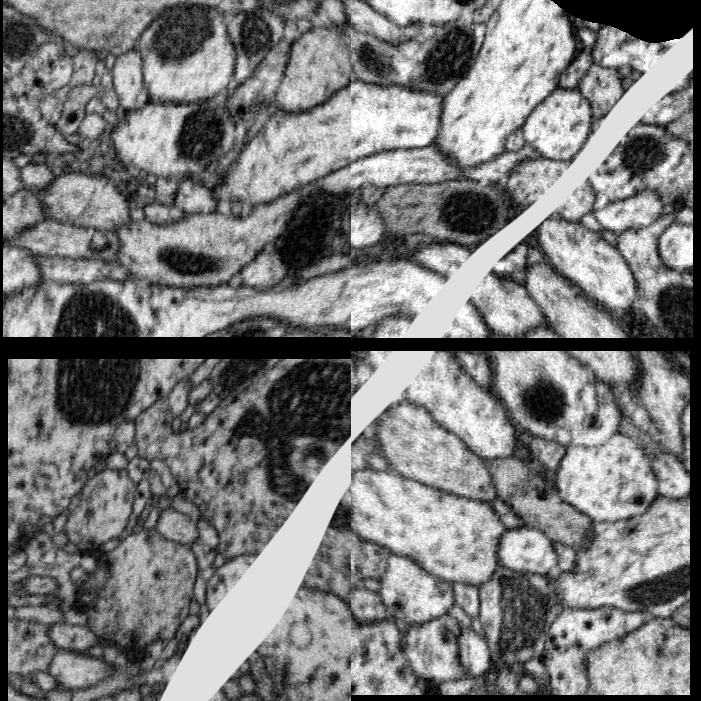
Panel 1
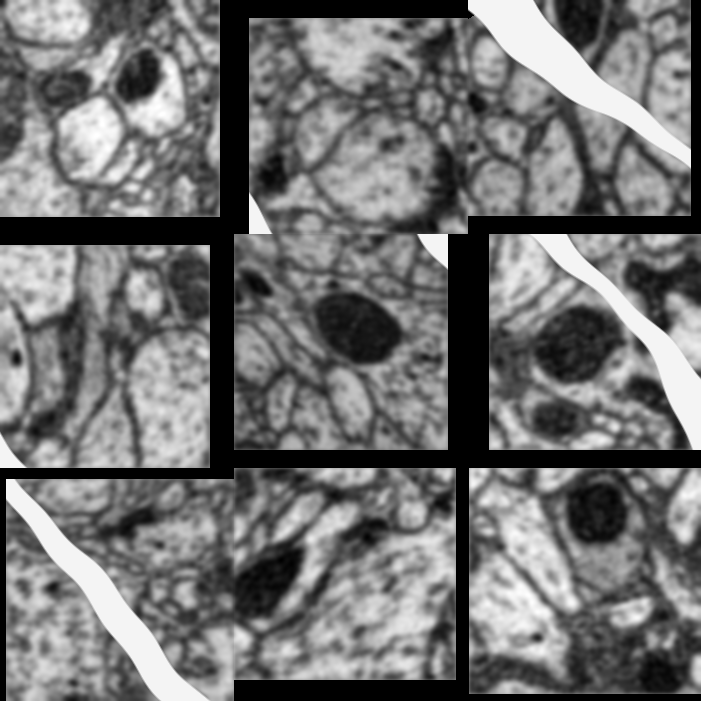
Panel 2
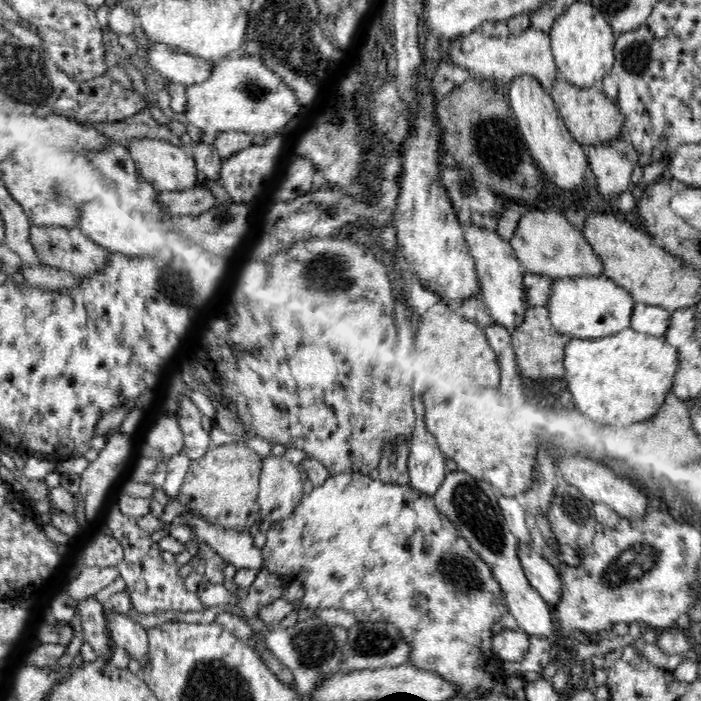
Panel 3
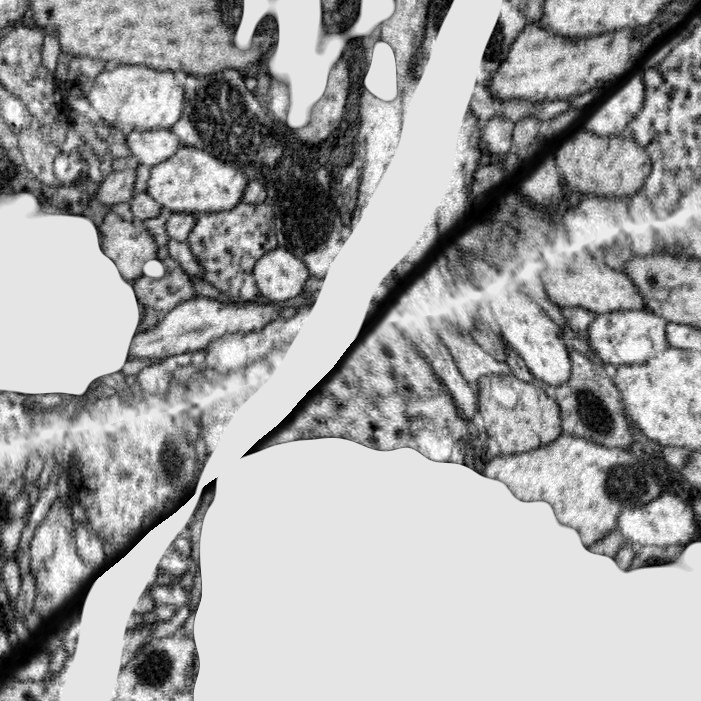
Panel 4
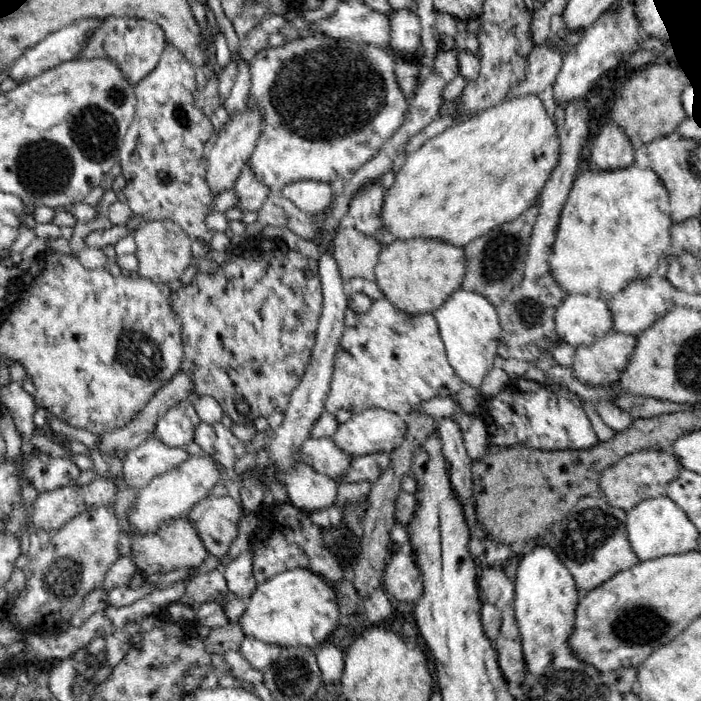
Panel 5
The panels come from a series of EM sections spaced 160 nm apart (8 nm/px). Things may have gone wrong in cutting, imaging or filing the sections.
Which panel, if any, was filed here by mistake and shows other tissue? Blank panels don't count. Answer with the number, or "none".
none

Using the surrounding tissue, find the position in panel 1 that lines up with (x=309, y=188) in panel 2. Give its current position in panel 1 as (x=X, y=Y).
(x=162, y=528)

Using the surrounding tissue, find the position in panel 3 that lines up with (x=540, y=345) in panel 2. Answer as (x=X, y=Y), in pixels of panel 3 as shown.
(x=349, y=253)

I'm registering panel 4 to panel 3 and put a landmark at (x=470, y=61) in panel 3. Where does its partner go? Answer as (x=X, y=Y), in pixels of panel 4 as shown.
(x=487, y=167)

